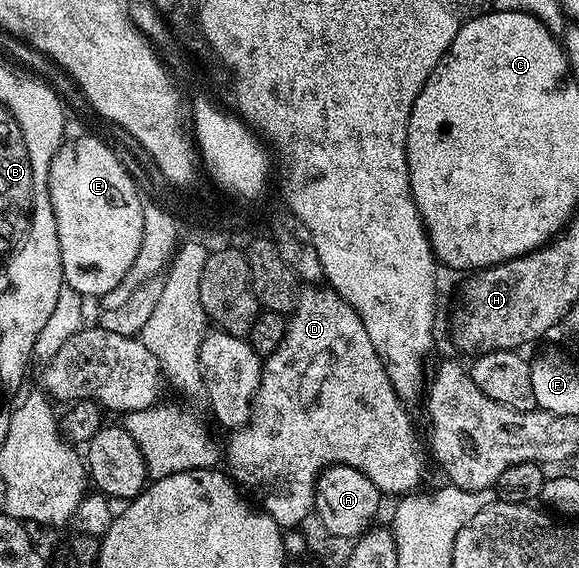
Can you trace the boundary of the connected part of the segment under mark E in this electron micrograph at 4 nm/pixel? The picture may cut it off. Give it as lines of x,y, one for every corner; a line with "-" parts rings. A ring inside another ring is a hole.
94,134
65,141
50,163
48,190
56,218
56,234
60,238
60,262
65,287
76,290
83,298
101,298
110,290
115,290
116,286
124,283
130,271
135,271
144,234
144,200
138,197
138,188
129,170
122,165
121,158
104,141
97,140

